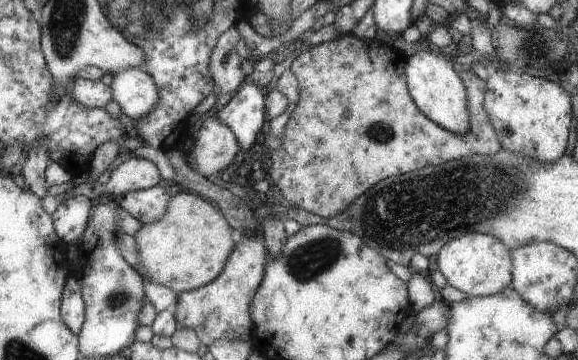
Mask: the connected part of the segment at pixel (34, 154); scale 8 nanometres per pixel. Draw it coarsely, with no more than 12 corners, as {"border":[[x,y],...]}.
{"border":[[33,142],[25,154],[21,175],[39,199],[47,195],[44,171],[48,151]]}

